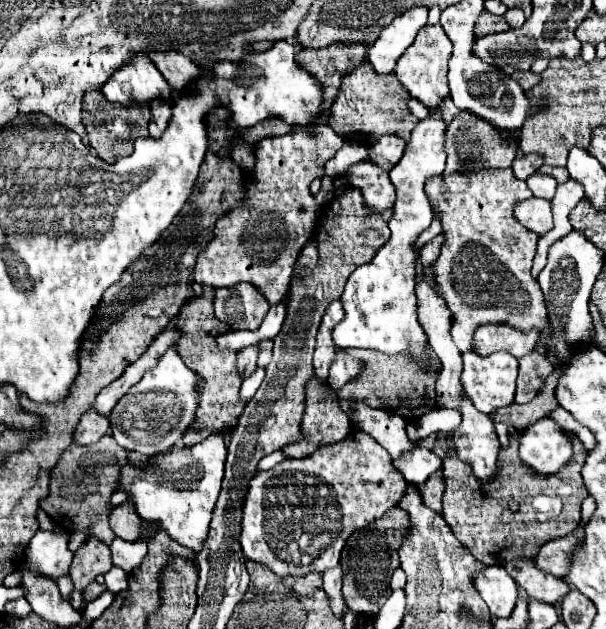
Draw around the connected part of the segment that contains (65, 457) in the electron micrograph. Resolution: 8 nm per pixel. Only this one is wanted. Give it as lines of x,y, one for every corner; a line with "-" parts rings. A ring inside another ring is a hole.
104,435
100,441
96,441
96,443
88,445
88,447
70,445
62,453
60,461
50,469
50,493
48,493
46,499
40,501
40,507
50,515
50,519
56,521
56,525
60,529
88,529
90,525
94,525
90,535
98,535
102,541
106,541
110,545
116,535
108,527
108,513
110,513
110,505
108,503
110,503
112,493
116,491
114,479
118,479
120,467
126,465
126,461
128,461
126,455
128,453
122,447
118,447
118,443
114,439
110,439
110,435

